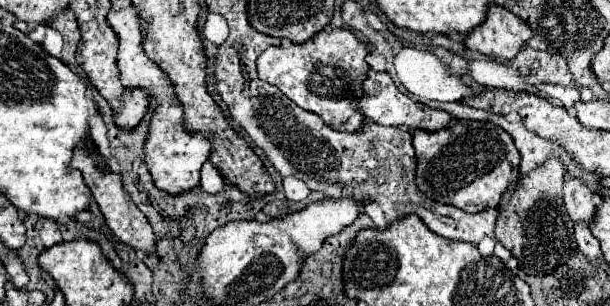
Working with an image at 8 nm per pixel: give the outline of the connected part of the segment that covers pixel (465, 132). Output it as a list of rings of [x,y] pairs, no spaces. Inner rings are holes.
[[[462,120],[450,128],[426,132],[414,130],[416,150],[416,186],[430,200],[452,204],[464,212],[482,212],[496,208],[510,182],[518,178],[520,154],[510,134],[492,124]]]

